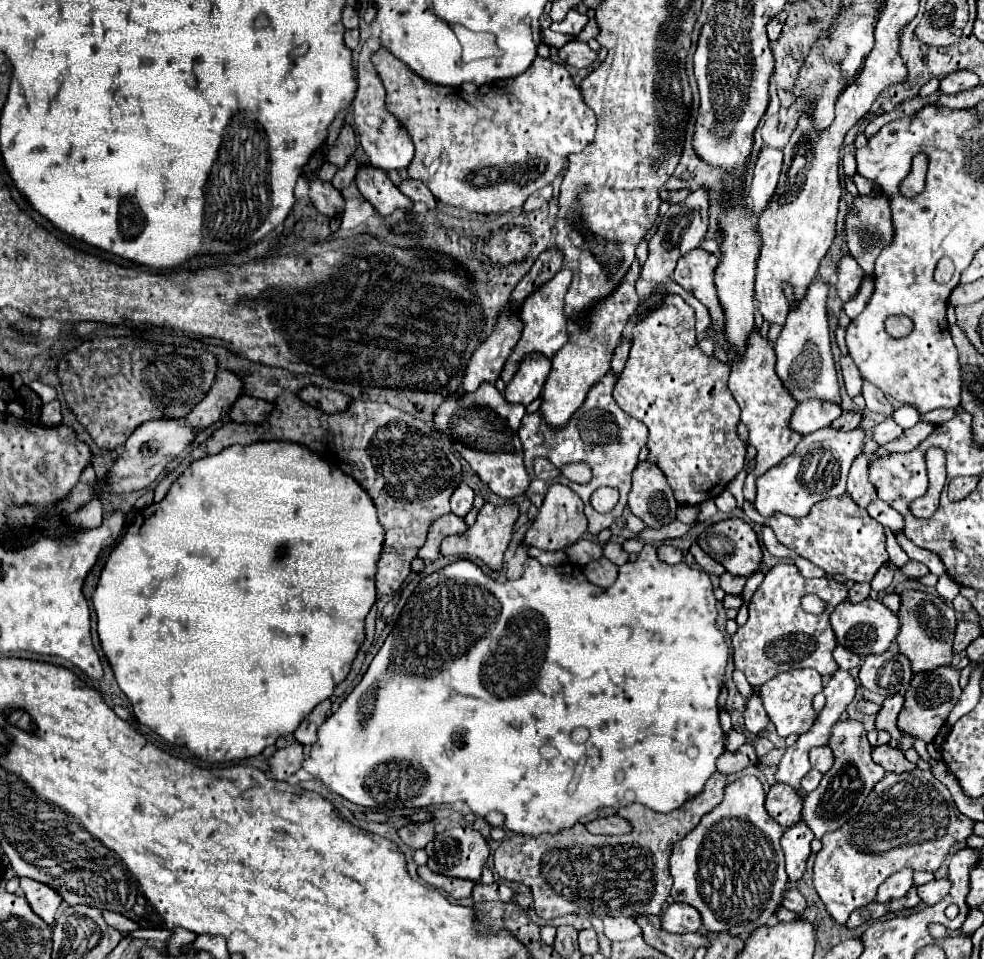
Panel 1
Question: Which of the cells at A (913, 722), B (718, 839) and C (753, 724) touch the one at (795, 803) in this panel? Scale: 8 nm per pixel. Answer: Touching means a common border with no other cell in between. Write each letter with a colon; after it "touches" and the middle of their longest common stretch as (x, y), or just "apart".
A: apart
B: touches (770, 815)
C: apart

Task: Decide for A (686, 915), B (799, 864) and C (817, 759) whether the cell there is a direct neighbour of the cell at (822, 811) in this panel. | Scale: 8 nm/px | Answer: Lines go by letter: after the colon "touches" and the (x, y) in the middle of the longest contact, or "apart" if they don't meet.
A: apart
B: touches (809, 827)
C: touches (833, 758)

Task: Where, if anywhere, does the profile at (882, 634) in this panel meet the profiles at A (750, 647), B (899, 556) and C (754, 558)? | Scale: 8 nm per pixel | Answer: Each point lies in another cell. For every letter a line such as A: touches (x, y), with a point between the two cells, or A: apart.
A: touches (830, 621)
B: apart
C: apart

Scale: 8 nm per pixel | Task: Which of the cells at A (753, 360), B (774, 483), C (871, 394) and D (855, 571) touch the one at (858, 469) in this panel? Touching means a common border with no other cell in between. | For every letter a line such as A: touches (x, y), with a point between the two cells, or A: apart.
A: apart
B: touches (850, 469)
C: apart
D: touches (854, 501)

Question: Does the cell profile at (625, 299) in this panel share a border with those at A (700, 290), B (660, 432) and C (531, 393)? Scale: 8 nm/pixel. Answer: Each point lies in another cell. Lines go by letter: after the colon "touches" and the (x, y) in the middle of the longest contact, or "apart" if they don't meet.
A: apart
B: touches (629, 319)
C: touches (546, 378)

